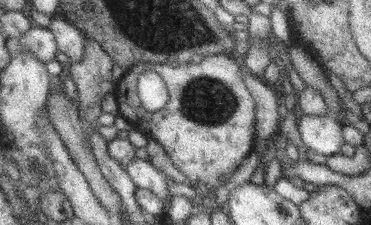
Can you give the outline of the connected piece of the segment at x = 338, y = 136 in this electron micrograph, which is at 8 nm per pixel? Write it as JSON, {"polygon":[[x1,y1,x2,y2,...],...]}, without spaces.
{"polygon":[[300,114,300,120,297,120,297,128,309,150,324,156,332,156,341,152,340,148,345,142,343,137,344,124,327,114,324,116]]}

